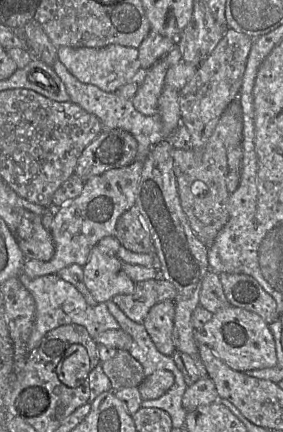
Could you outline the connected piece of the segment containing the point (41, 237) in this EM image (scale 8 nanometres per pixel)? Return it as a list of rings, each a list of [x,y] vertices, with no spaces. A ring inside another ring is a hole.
[[[35,214],[32,236],[27,240],[17,239],[17,243],[25,259],[49,261],[55,253],[54,241],[42,224],[42,215]]]

